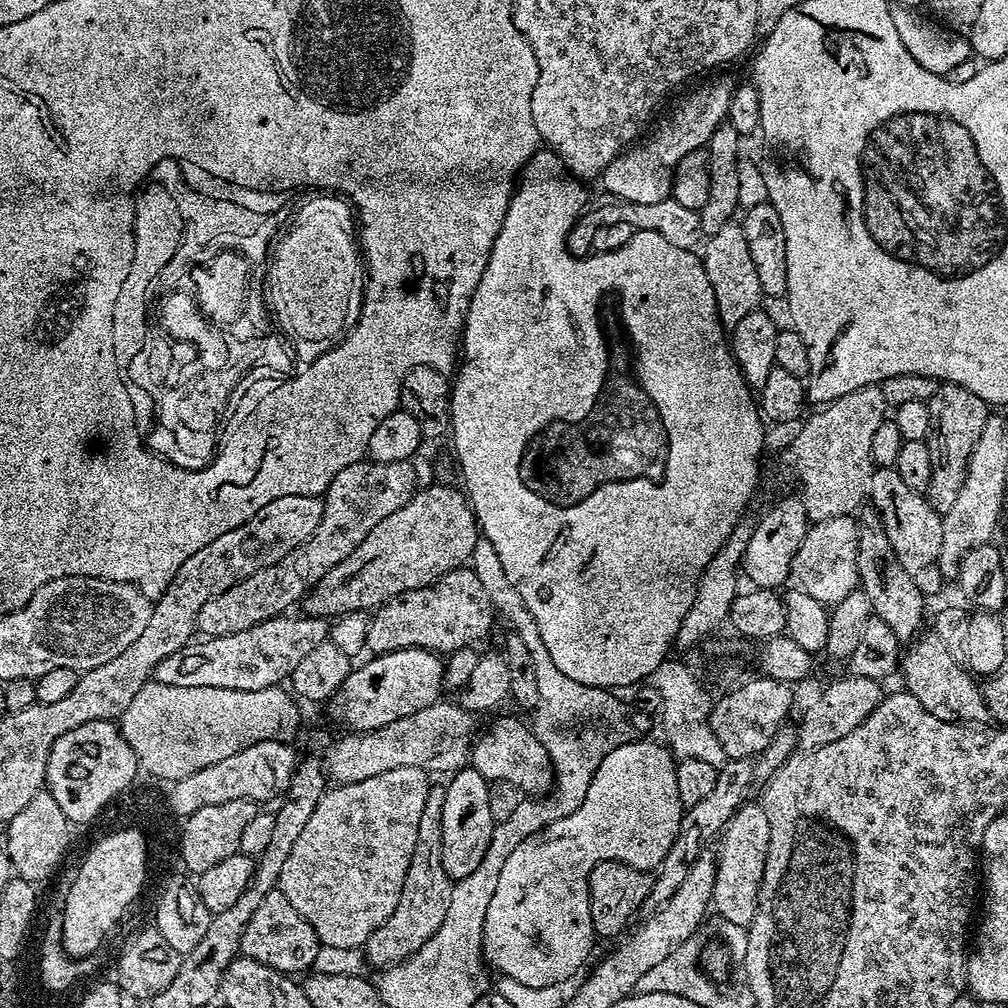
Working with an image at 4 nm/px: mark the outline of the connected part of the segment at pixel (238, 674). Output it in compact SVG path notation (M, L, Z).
M296 614L275 616L266 622L258 622L258 626L250 626L250 630L238 630L238 634L210 636L200 638L200 641L197 639L195 642L189 642L186 646L182 646L182 650L174 650L174 654L166 654L166 658L158 662L154 669L155 683L162 686L221 688L222 690L246 690L247 692L283 685L291 677L294 666L298 666L298 662L302 662L302 658L306 658L306 654L310 654L314 646L318 646L330 636L330 624L325 617L292 615Z

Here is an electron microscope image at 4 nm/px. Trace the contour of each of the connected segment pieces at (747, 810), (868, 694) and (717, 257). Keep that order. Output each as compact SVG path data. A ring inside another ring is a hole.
M745 802L724 825L724 849L718 852L712 908L725 924L749 925L760 901L760 883L768 854L768 823L763 803Z
M844 674L841 680L828 684L816 700L808 704L808 709L800 716L800 724L795 725L796 742L803 751L809 752L815 748L826 746L830 742L838 742L838 738L846 738L850 730L858 730L866 718L879 706L882 699L881 681L870 678Z
M730 219L722 230L707 237L702 244L702 259L706 278L710 278L710 286L714 290L716 312L720 315L720 323L725 329L732 329L735 324L742 322L746 314L757 311L761 307L760 300L764 296L762 285L758 282L758 274L750 254L750 246L746 243L743 223Z

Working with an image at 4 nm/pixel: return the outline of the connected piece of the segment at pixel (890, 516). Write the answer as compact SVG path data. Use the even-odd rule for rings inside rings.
M876 468L872 474L872 481L868 487L868 494L870 497L871 507L876 509L876 513L880 516L882 526L886 530L886 538L890 538L890 546L894 546L894 554L898 557L898 562L902 562L902 570L906 570L906 574L910 574L910 578L914 578L914 586L918 586L918 590L922 590L925 597L932 598L932 595L939 590L940 584L945 583L945 578L940 573L940 568L936 563L938 562L938 554L942 554L942 516L941 513L935 512L930 506L927 495L923 492L915 492L910 490L910 486L906 486L906 482L902 482L902 477L898 475L898 470L894 468Z

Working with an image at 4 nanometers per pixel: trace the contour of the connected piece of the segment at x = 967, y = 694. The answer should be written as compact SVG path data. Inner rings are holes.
M939 646L932 648L912 648L903 653L899 661L899 671L904 672L903 687L922 702L934 718L942 718L946 722L984 726L989 723L988 703L984 697L984 689L978 683L977 677L969 672L964 664L954 662L950 654Z

